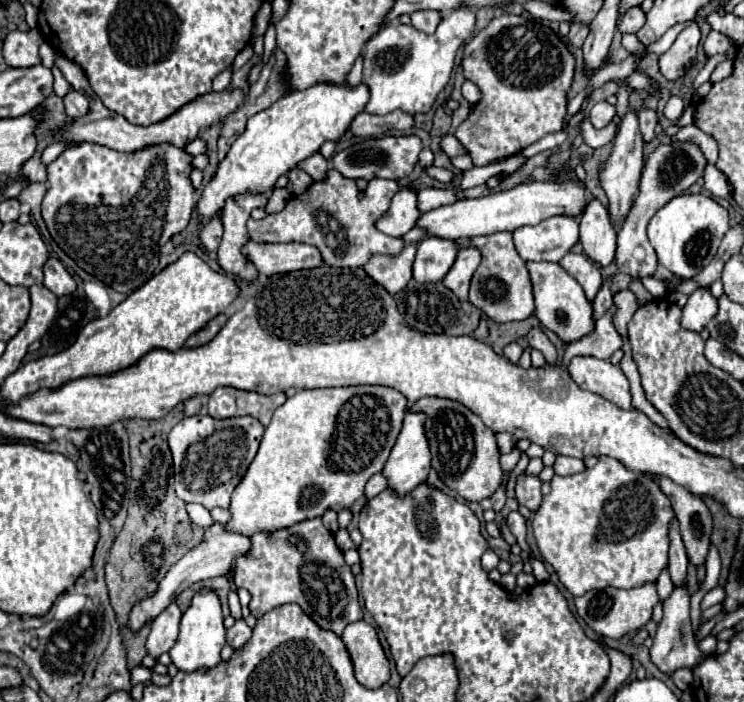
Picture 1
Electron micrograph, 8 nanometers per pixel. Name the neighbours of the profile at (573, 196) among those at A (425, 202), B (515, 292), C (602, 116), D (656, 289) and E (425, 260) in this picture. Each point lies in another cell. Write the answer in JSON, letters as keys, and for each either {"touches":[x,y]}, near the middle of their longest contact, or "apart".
{"A":{"touches":[439,206]},"B":{"touches":[483,235]},"C":"apart","D":"apart","E":{"touches":[441,237]}}

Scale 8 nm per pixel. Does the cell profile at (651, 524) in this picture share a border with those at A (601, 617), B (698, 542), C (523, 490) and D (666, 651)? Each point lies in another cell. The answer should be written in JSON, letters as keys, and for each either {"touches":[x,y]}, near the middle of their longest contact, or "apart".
{"A":{"touches":[616,587]},"B":{"touches":[663,494]},"C":{"touches":[540,505]},"D":"apart"}

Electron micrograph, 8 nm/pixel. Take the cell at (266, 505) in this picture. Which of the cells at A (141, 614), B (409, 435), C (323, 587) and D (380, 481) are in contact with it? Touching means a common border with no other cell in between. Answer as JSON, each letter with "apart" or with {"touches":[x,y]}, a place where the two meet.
{"A":{"touches":[236,532]},"B":{"touches":[396,438]},"C":{"touches":[286,526]},"D":{"touches":[369,479]}}

